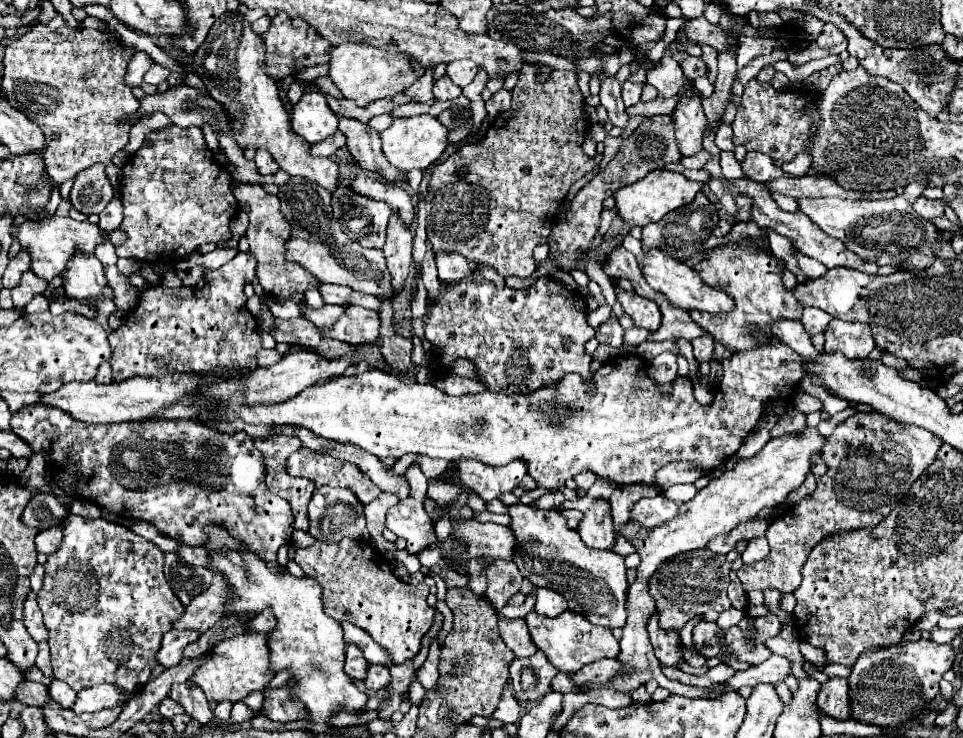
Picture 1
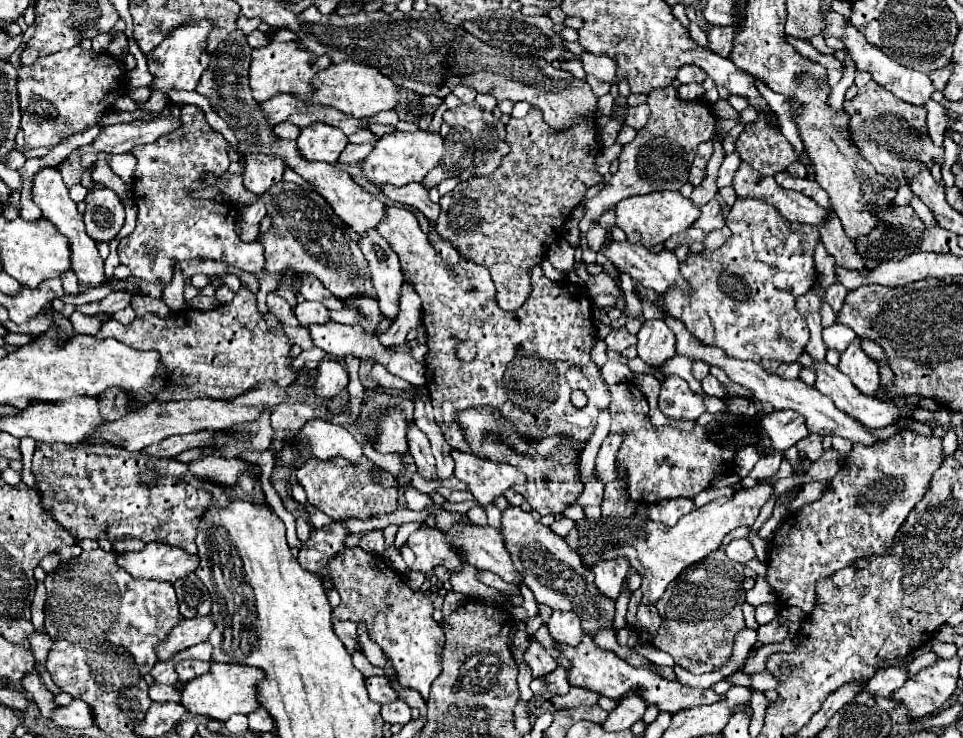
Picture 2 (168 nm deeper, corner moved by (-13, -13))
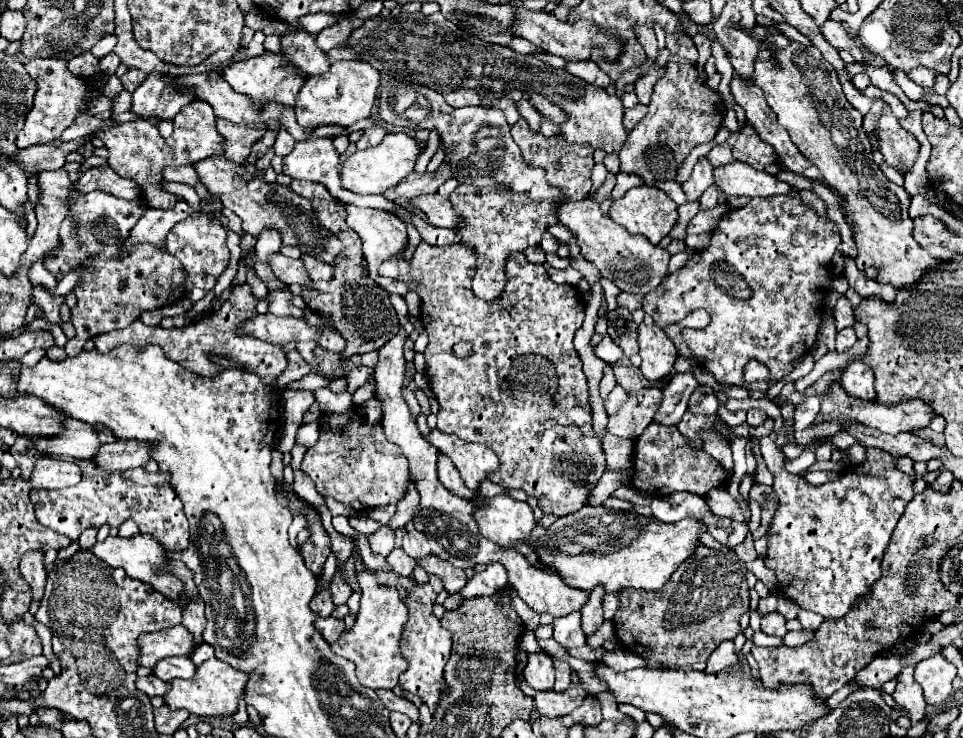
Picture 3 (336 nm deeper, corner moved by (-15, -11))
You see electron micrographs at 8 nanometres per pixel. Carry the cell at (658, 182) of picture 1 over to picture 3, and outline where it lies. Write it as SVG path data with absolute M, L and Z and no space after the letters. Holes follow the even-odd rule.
M638 186L638 188L630 188L620 200L616 200L610 206L608 216L624 226L628 232L632 234L644 234L652 244L658 244L678 222L678 212L676 212L678 204L674 200L670 200L670 196L656 188L656 186Z

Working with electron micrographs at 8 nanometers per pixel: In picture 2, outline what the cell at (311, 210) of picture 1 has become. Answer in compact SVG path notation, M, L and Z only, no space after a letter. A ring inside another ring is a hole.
M278 182L268 188L264 194L258 194L256 200L266 204L266 214L272 218L272 224L266 232L260 232L258 242L264 246L264 272L284 274L286 266L292 266L296 272L314 274L332 294L338 298L350 296L376 296L370 278L358 276L352 254L356 252L356 242L346 232L344 222L334 214L330 204L316 192L302 190L292 182Z

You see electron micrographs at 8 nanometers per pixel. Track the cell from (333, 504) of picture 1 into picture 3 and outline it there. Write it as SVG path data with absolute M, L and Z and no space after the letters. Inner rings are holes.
M330 588L320 590L320 592L316 594L316 598L312 600L312 610L314 610L314 612L320 612L320 616L330 616L330 614L332 614L334 602L332 602L332 592L330 592Z

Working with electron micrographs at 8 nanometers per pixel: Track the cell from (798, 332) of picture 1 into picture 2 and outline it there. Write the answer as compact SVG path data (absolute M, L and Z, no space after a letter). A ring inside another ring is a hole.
M814 360L814 370L816 370L817 374L814 388L816 388L820 394L828 396L828 398L834 402L834 406L838 406L838 410L842 410L842 412L846 412L848 416L856 418L856 420L858 420L860 424L864 424L866 428L886 428L886 426L894 424L898 418L910 418L916 408L924 408L924 410L930 410L930 412L934 412L934 410L938 408L938 404L936 404L932 398L922 398L922 400L918 402L918 406L894 406L892 402L882 402L882 400L878 400L878 398L874 398L874 396L864 396L864 394L850 382L850 378L846 378L846 374L842 374L836 367L830 366L828 362L816 362L816 360Z

